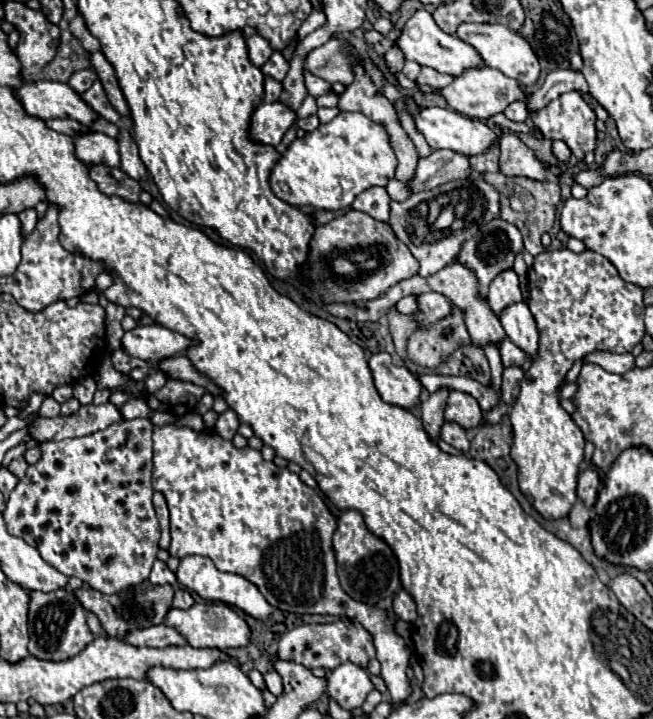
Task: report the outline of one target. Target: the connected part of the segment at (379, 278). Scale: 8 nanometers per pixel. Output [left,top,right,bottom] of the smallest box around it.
[300,211,418,303]

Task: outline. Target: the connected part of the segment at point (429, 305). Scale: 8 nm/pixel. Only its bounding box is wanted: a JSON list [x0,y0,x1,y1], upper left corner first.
[418,293,450,323]

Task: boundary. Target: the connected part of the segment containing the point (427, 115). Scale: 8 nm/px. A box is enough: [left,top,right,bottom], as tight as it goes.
[412,107,498,157]

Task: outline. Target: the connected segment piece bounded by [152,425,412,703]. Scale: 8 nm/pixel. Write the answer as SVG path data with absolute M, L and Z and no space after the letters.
M162 425L154 429L154 467L152 467L152 487L166 497L170 509L170 535L172 543L168 553L172 557L202 555L210 557L216 563L218 571L238 573L250 579L266 601L290 613L320 613L320 615L338 615L360 621L374 637L376 659L382 665L382 679L390 691L392 703L404 703L410 693L410 681L406 677L408 659L412 649L402 637L394 633L394 619L382 609L370 609L364 603L350 599L338 583L336 577L336 559L332 549L332 535L336 531L336 519L326 509L318 493L304 485L298 475L288 469L276 467L272 461L264 461L260 451L244 447L236 449L232 441L224 441L220 435L196 433L188 427Z

